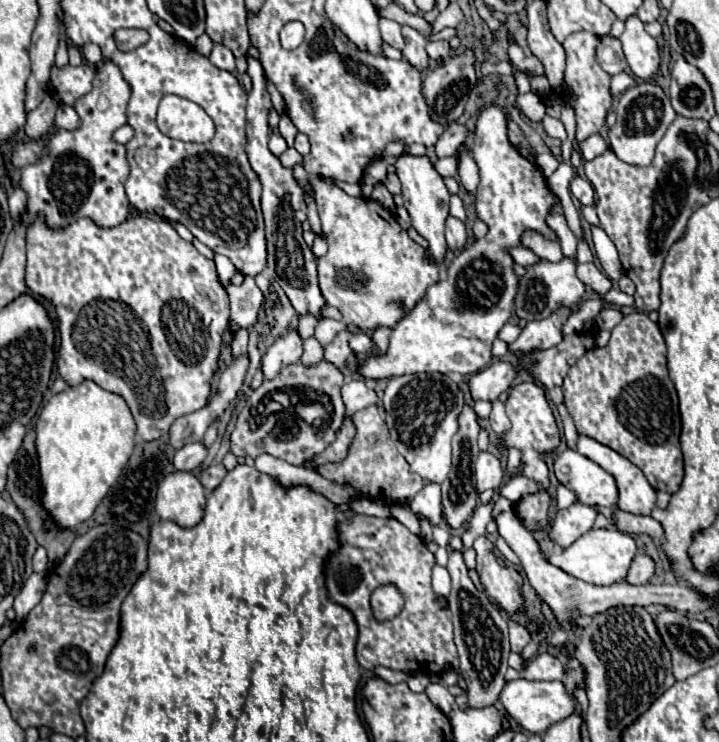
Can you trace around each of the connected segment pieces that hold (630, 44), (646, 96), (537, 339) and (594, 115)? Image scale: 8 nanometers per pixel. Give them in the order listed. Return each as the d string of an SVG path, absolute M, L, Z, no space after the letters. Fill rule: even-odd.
M629 17L625 21L625 31L619 37L619 41L623 45L627 65L635 73L635 77L643 81L653 79L661 63L659 47L657 47L657 41L645 33L639 17Z
M639 83L635 87L627 89L621 95L621 99L615 107L615 113L617 113L617 123L609 129L609 147L611 147L611 151L621 161L625 161L629 165L647 167L653 161L657 143L661 141L667 127L671 125L671 121L677 115L673 111L671 103L669 103L669 97L655 83ZM645 115L649 115L649 121L647 121Z
M561 307L545 319L527 323L523 333L519 335L519 339L513 345L509 345L509 349L521 357L521 355L529 353L531 349L549 349L549 347L557 345L563 339L561 327L569 315L571 315L571 309Z
M579 31L579 33L571 33L565 41L565 53L567 53L567 71L565 71L565 81L569 87L569 97L573 99L573 107L577 113L577 141L585 141L587 137L591 137L591 133L599 133L603 123L605 123L605 115L613 103L611 95L609 95L609 75L599 67L599 63L595 61L595 47L597 47L597 37L587 33L587 31Z

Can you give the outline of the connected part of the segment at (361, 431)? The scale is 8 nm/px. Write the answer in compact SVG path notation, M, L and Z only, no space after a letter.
M371 405L367 409L361 409L353 415L353 423L357 429L357 435L349 447L349 455L341 463L333 465L323 465L317 469L325 479L337 481L341 485L351 485L359 491L363 497L373 497L379 499L379 491L389 499L397 503L407 503L419 489L423 489L425 481L417 473L411 473L407 461L403 455L395 449L395 443L389 439L389 429L379 413L377 405Z

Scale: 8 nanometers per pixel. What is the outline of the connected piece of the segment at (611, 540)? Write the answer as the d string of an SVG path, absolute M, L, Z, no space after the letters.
M591 529L585 535L581 535L571 547L557 551L553 557L549 557L549 561L585 583L613 585L623 583L623 577L627 575L627 569L631 567L635 553L635 539L629 533L623 533L619 529Z

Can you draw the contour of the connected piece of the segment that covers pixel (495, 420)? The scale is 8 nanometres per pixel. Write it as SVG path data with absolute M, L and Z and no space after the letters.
M493 401L493 411L489 415L489 423L491 423L491 429L497 433L497 437L503 437L503 433L507 433L507 429L511 429L509 417L505 415L505 405L501 405L499 401Z

